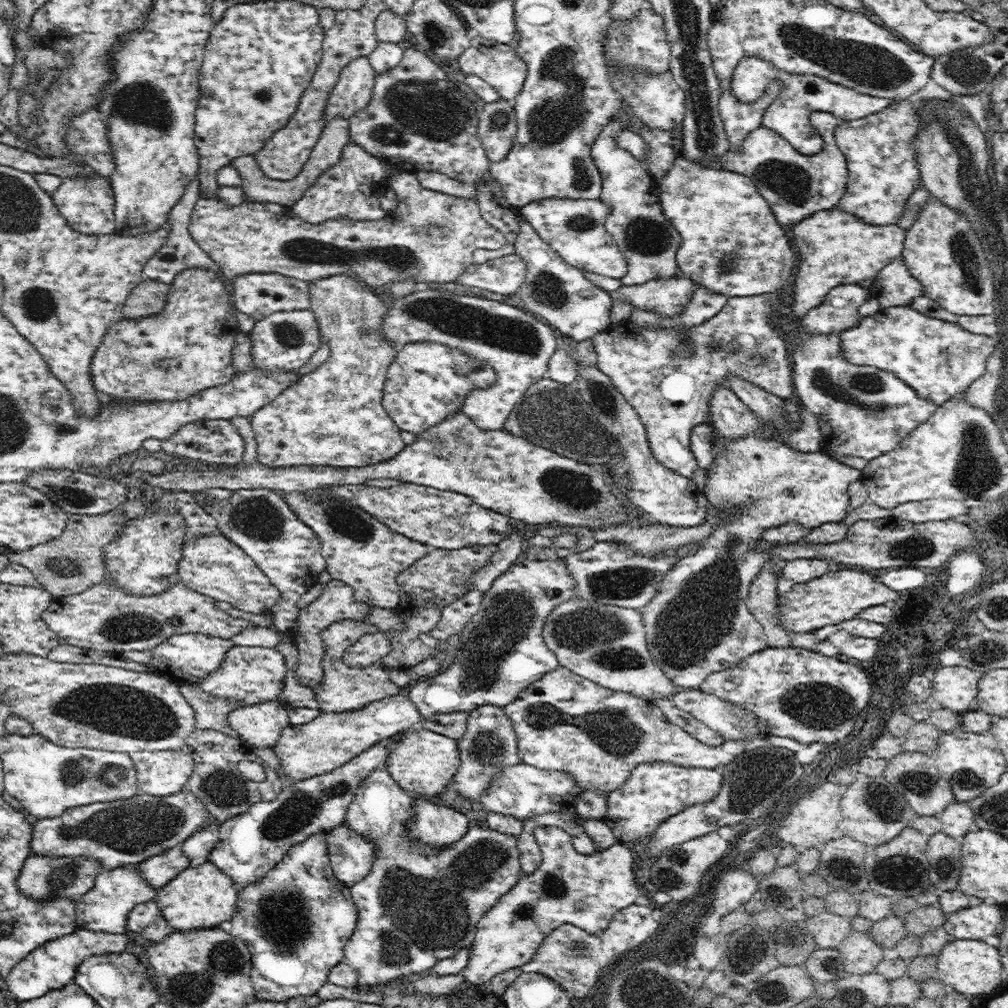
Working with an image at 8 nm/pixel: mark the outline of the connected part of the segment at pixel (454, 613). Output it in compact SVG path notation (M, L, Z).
M468 591L462 598L442 609L440 620L429 634L440 641L453 641L468 621L480 610L482 591Z

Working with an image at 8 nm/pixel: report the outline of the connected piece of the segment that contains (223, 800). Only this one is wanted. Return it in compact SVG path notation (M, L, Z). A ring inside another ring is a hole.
M195 728L194 732L186 738L184 748L191 752L195 764L193 774L187 783L188 788L204 802L209 814L220 823L246 812L258 802L272 802L282 792L284 782L280 776L274 769L258 759L254 750L242 739L236 739L219 730ZM244 759L260 762L264 766L267 778L260 783L252 782L244 777L238 770L238 762Z

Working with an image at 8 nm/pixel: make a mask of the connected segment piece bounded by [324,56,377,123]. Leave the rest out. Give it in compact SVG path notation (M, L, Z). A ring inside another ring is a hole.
M362 56L348 62L348 66L340 72L340 78L332 93L328 94L324 106L324 121L327 123L338 116L348 119L368 106L376 75L377 72L369 63L368 57Z

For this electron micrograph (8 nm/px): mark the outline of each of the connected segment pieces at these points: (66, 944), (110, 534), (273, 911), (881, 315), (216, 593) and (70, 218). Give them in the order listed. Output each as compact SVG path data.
M78 928L72 934L46 942L24 957L8 974L6 978L8 988L19 1001L40 998L46 992L58 990L66 986L68 982L74 981L76 969L86 958L100 956L100 954L124 952L128 942L126 933L110 934Z
M123 504L96 516L71 514L67 517L66 528L58 538L31 546L26 550L9 552L9 561L32 571L37 582L52 593L54 598L80 594L87 588L104 581L104 576L108 574L103 553L104 546L116 540L126 521Z
M326 831L313 835L300 844L294 845L264 878L260 878L258 882L252 882L248 886L244 886L243 889L240 889L237 900L237 911L231 920L233 927L230 933L241 938L246 943L246 946L250 948L252 963L251 981L255 990L254 996L257 1000L287 1002L290 998L299 996L307 997L316 994L328 981L328 974L330 974L331 968L334 968L334 966L343 960L344 946L350 936L352 936L359 917L358 909L352 899L349 886L336 878L330 866Z
M911 306L882 308L839 335L840 349L848 363L874 366L894 373L911 386L920 398L929 398L937 407L956 394L965 393L984 374L996 348L993 337L970 333L956 323L929 318Z
M220 532L185 542L178 574L179 580L189 589L214 597L214 600L229 602L252 614L271 614L272 606L280 600L280 591L253 562L252 557Z
M98 174L94 178L89 176L61 178L60 186L51 194L51 197L54 205L64 216L64 220L68 221L68 226L72 227L72 230L87 235L107 235L115 232L115 194L111 187L110 178Z

